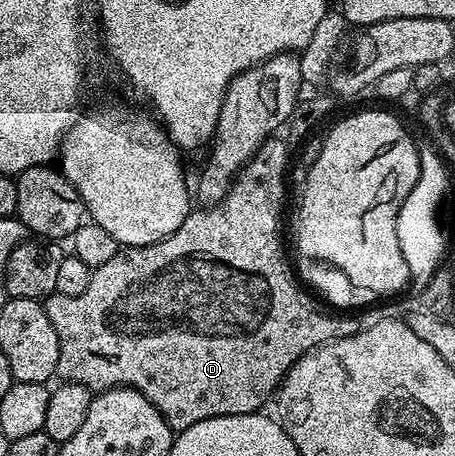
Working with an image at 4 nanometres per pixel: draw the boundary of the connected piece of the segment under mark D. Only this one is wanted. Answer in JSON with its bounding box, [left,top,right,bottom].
[43,136,297,432]

